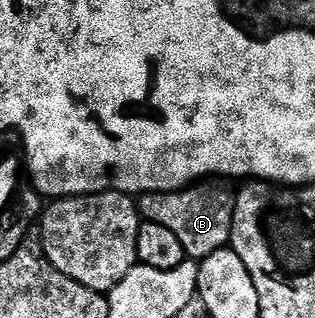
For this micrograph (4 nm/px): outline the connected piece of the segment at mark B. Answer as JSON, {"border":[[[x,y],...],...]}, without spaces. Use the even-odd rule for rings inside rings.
{"border":[[[207,177],[176,191],[155,191],[137,196],[139,216],[145,222],[172,229],[191,260],[207,259],[212,253],[223,250],[230,241],[236,191],[226,183],[229,182],[222,177]]]}

